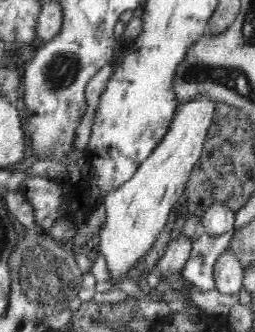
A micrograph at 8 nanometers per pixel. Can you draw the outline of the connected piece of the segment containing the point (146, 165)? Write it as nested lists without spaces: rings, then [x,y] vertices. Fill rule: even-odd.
[[[198,96],[193,101],[177,105],[175,117],[159,146],[141,163],[129,181],[103,195],[106,220],[99,230],[98,253],[105,257],[114,289],[135,268],[137,261],[145,257],[153,241],[165,229],[191,171],[201,158],[215,104],[209,96]]]

